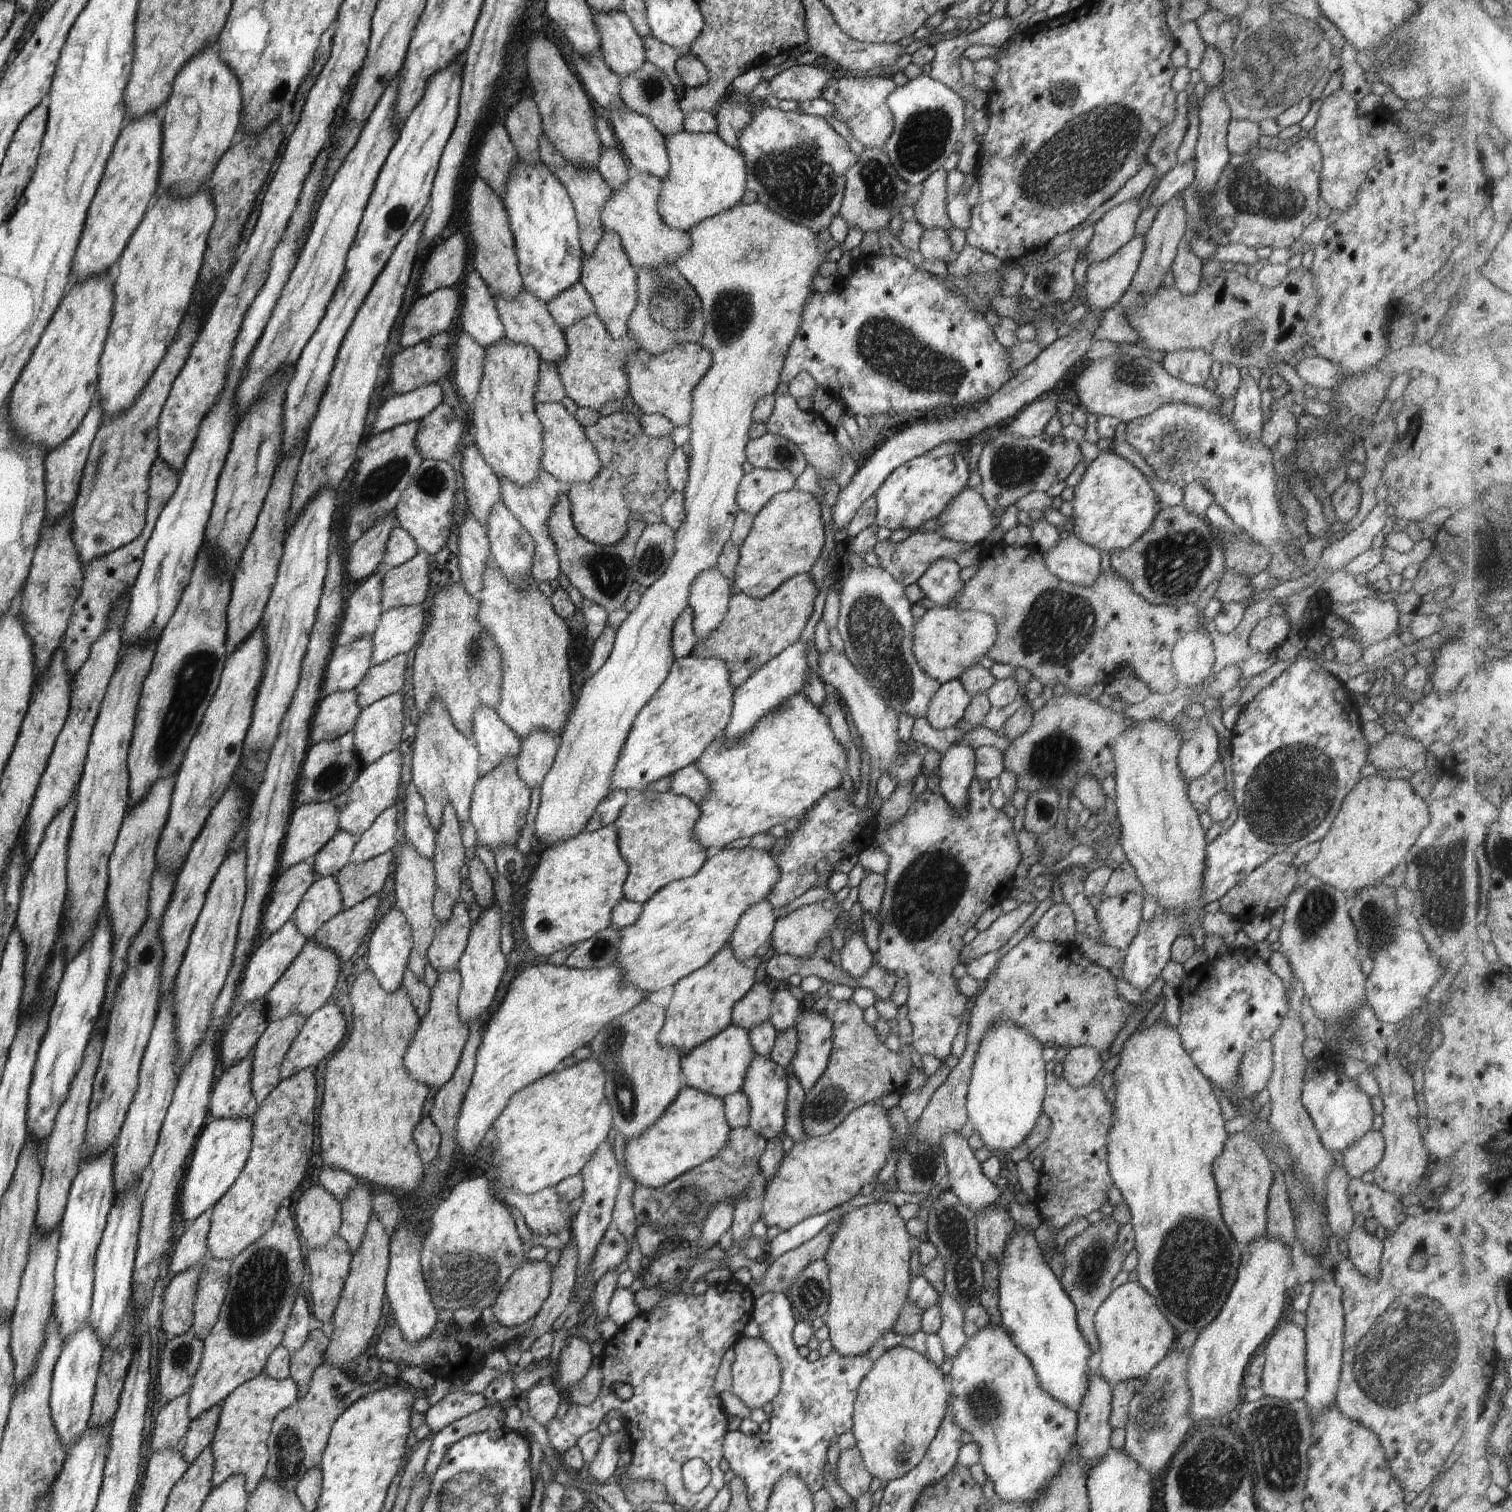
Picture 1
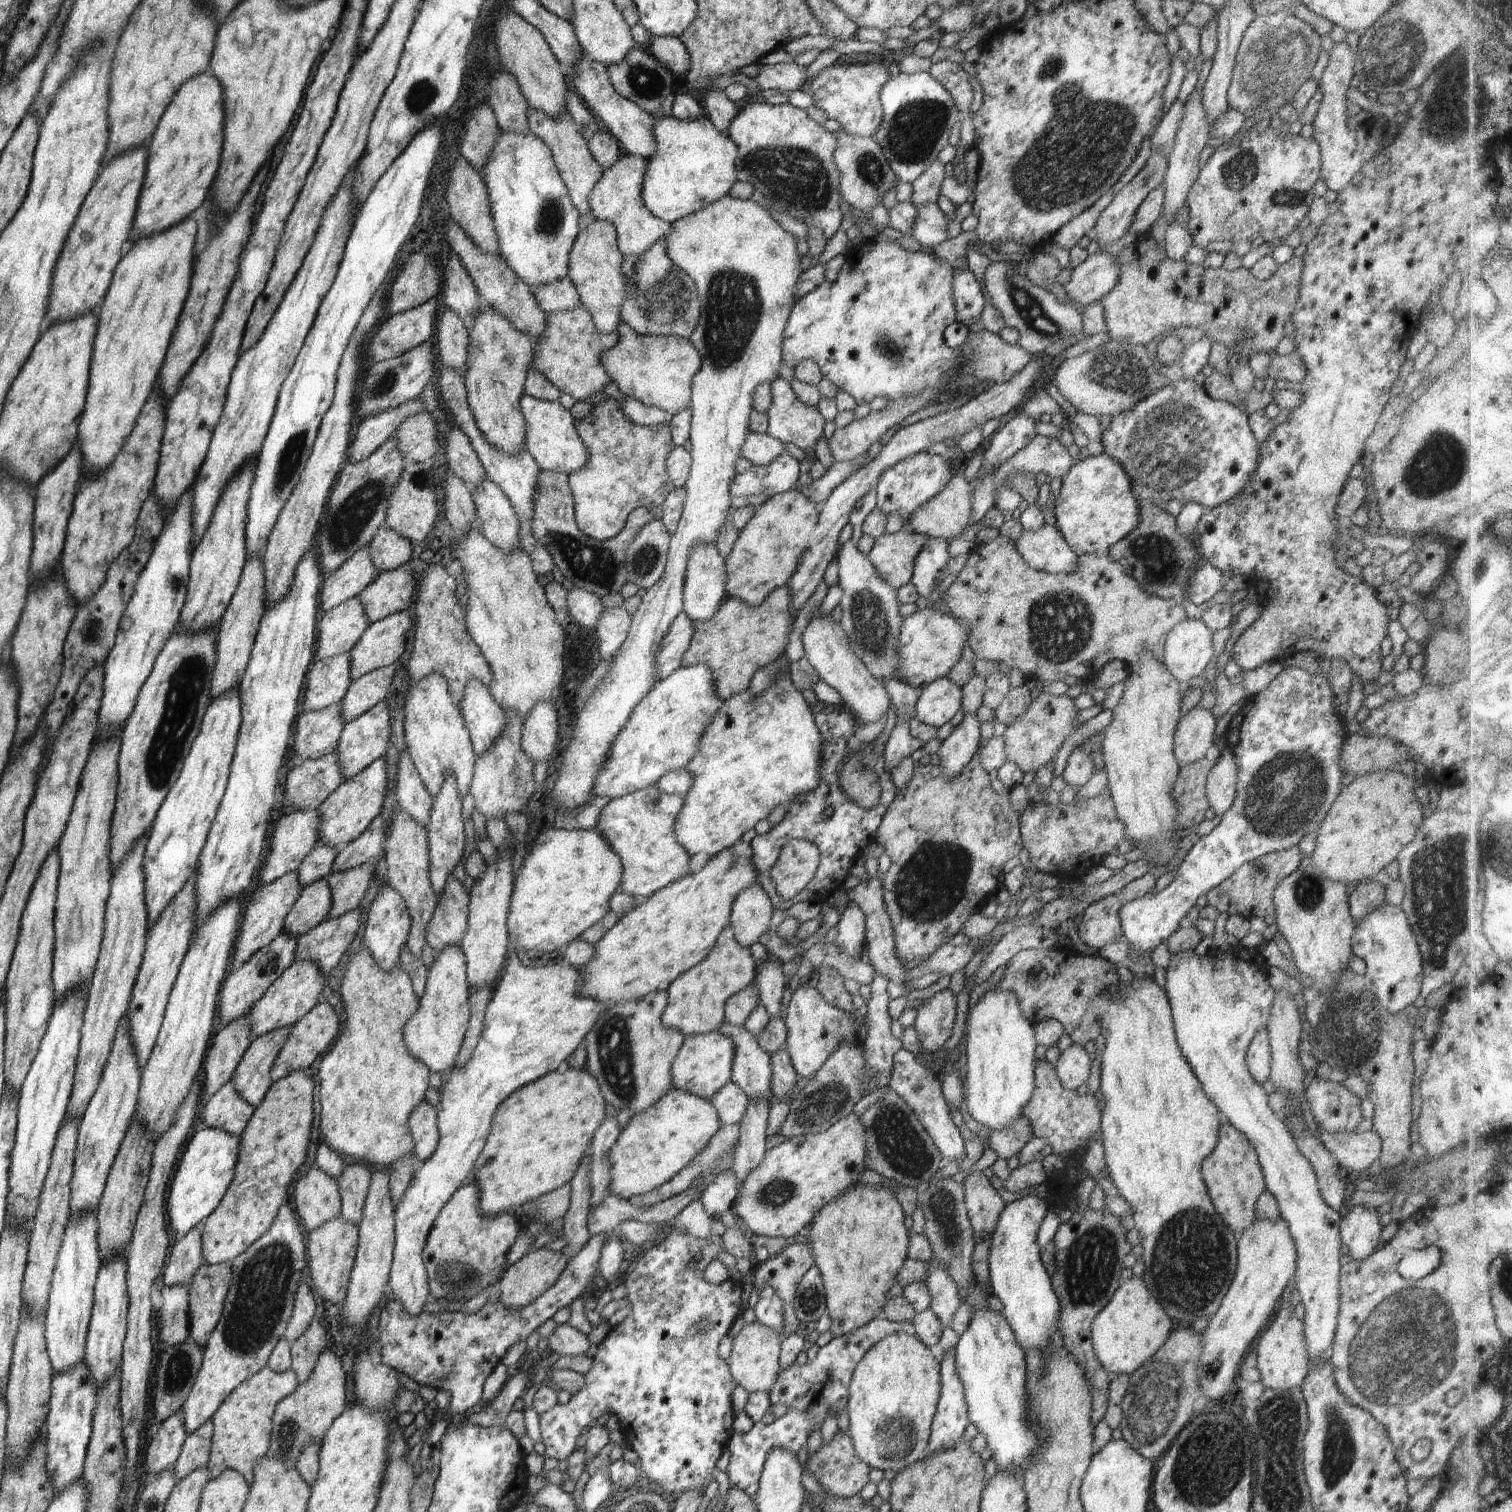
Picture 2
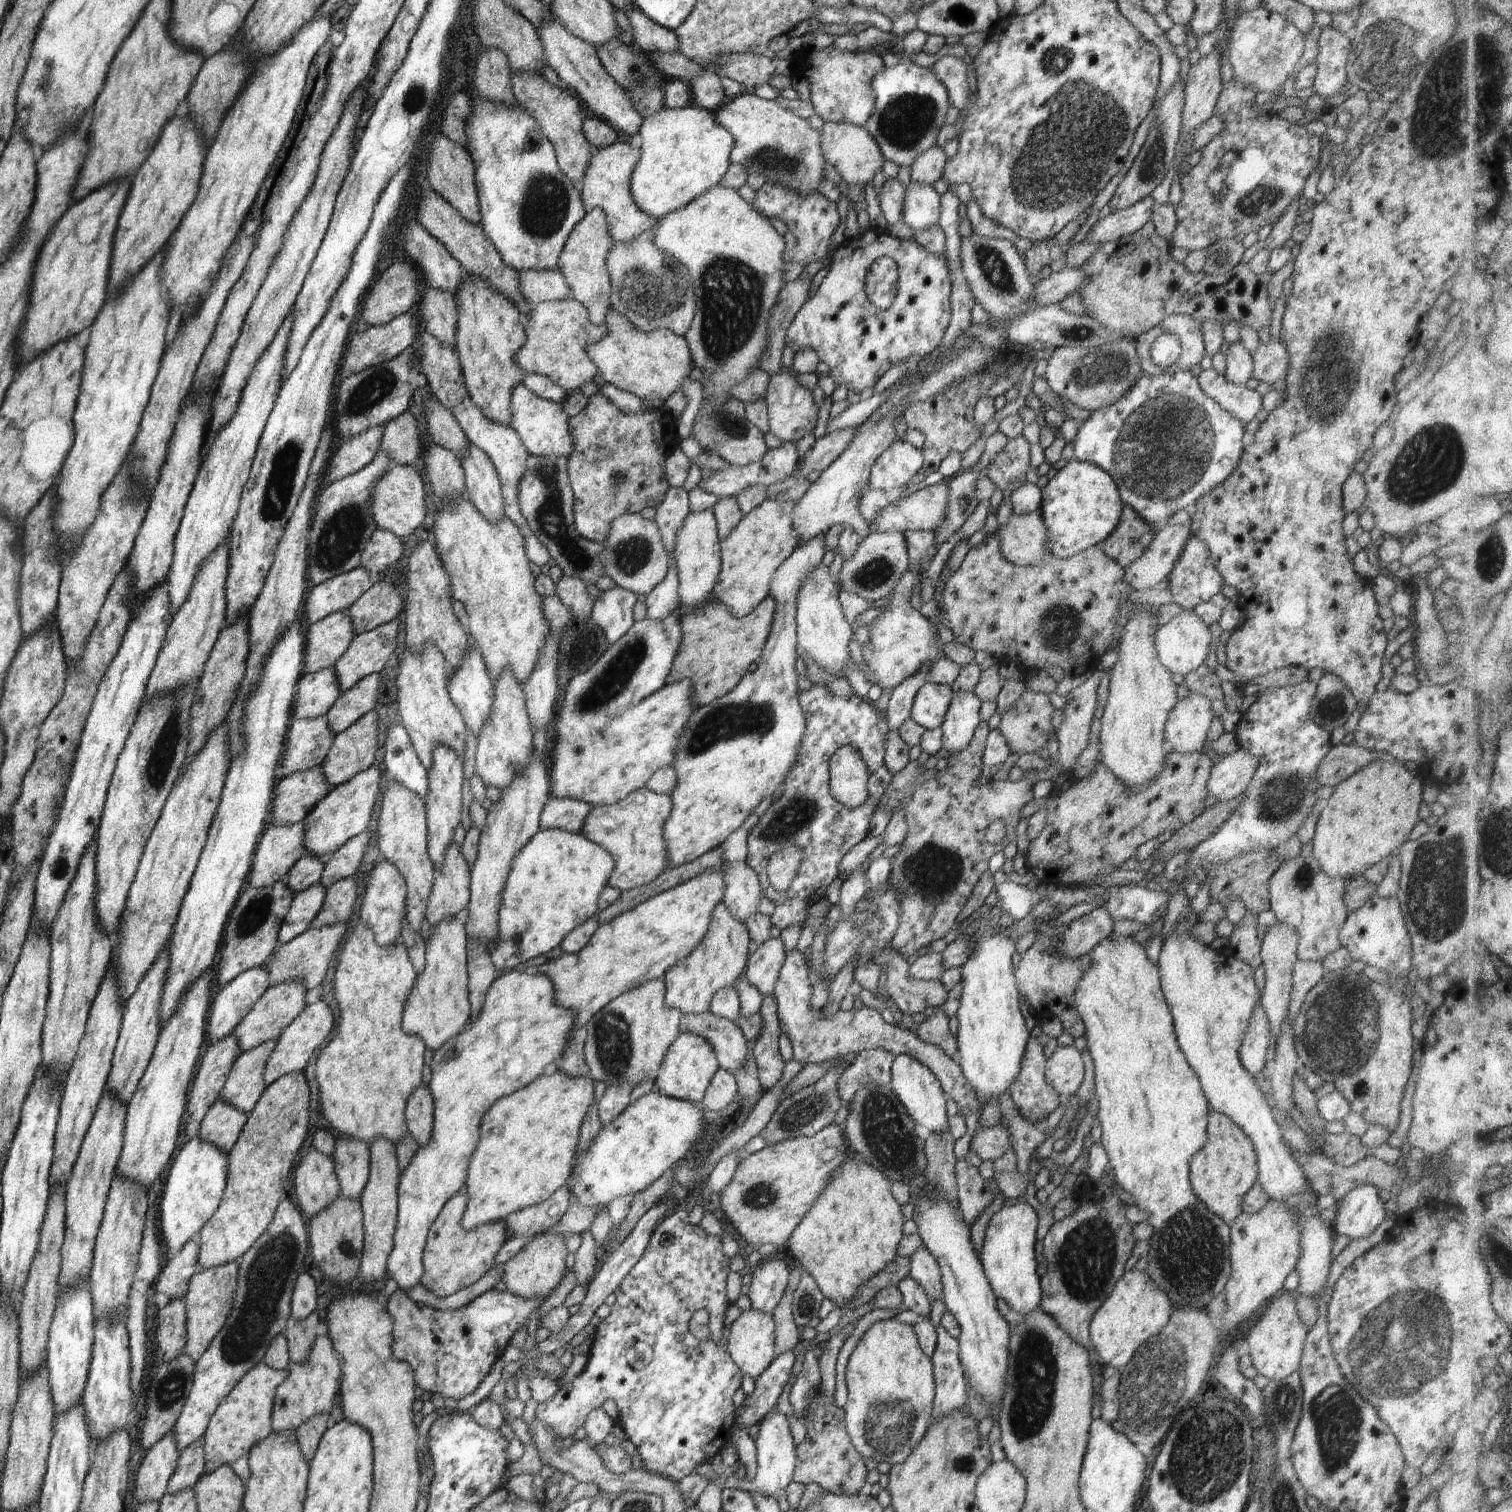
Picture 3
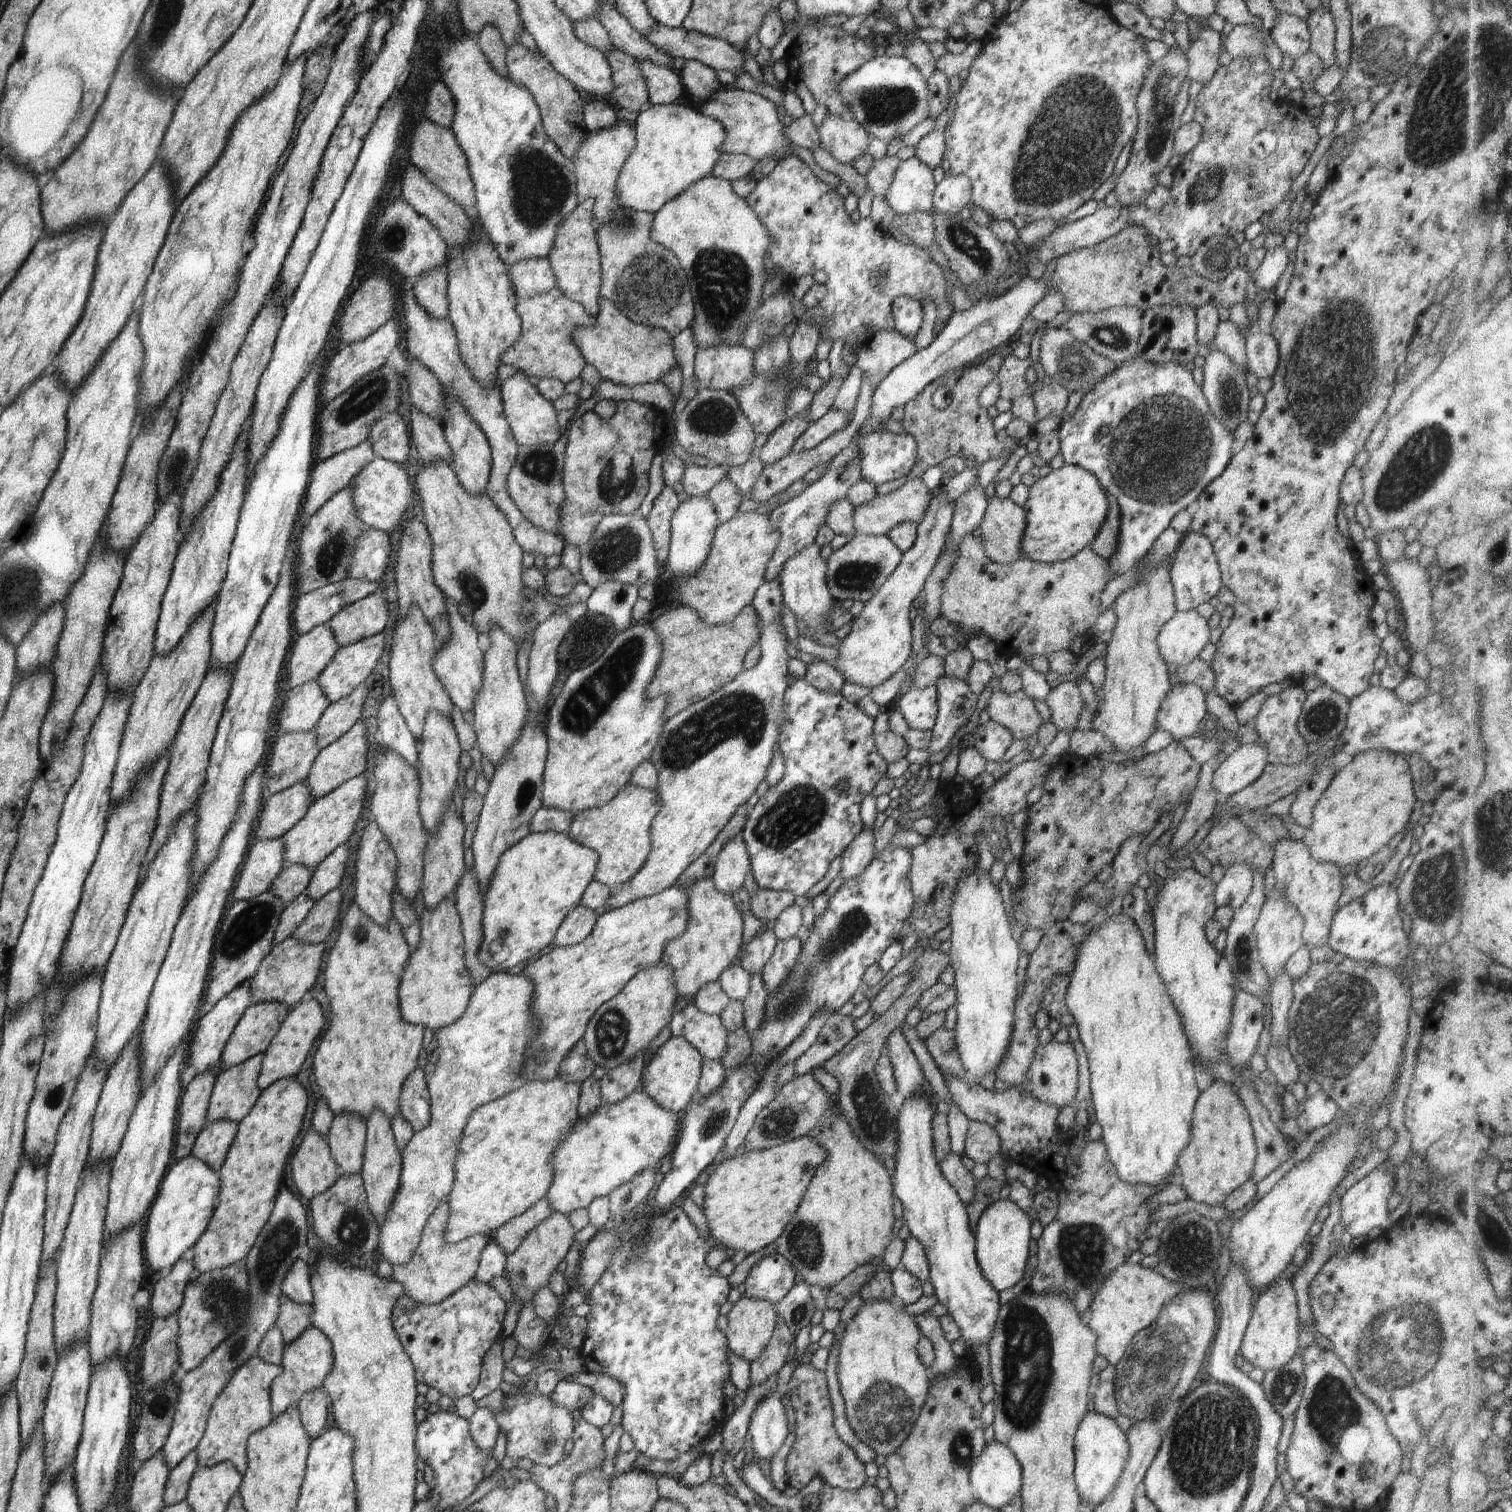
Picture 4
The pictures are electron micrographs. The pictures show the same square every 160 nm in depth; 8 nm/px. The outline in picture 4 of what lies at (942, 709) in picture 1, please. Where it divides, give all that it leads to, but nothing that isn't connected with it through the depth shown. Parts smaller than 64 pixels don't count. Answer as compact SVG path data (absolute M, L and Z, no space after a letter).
M934 685L924 688L912 686L908 692L905 692L900 698L895 700L893 707L902 713L910 729L932 730L936 722L938 710L937 694L938 689Z

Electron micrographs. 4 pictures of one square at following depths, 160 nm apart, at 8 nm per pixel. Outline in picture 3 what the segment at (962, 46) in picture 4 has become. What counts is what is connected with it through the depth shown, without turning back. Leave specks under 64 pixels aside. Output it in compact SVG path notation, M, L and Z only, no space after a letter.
M946 55L933 65L932 72L943 88L946 88L951 106L959 111L967 106L971 94L966 78L968 68L962 59Z

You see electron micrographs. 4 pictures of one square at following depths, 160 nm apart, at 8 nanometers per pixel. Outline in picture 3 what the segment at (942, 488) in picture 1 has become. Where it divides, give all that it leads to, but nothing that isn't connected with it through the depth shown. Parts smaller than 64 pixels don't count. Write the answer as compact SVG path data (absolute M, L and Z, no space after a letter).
M894 442L872 466L870 484L886 494L900 489L917 476L924 465L920 449L908 442Z

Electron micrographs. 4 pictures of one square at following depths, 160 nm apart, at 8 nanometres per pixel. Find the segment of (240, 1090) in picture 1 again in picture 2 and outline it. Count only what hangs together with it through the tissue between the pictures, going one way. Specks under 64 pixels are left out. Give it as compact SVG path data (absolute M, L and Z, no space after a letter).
M233 1080L222 1085L222 1088L204 1104L204 1124L208 1128L218 1129L239 1137L255 1107L249 1105L235 1089Z

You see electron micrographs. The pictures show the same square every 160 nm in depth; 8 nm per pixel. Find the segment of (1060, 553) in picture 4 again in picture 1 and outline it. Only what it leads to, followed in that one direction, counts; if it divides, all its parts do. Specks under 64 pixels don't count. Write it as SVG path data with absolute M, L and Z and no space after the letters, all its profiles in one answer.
M1112 450L1102 451L1084 470L1081 480L1074 487L1074 498L1071 500L1074 524L1069 527L1076 537L1098 552L1110 552L1130 548L1131 544L1140 538L1155 521L1158 509L1154 499L1154 488L1146 476L1132 465L1130 461L1120 457Z

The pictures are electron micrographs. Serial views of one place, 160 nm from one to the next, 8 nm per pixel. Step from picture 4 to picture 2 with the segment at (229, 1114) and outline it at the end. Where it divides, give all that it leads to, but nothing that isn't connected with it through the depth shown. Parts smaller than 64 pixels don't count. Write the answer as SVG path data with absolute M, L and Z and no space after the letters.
M286 1026L252 1039L240 1059L232 1080L237 1093L249 1105L257 1107L268 1092L273 1082L271 1079L273 1062L290 1033L291 1026Z

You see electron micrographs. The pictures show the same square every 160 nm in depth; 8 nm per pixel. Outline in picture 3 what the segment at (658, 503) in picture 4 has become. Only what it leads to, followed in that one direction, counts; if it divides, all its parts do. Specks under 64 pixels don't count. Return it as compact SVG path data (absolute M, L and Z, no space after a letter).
M670 487L666 492L664 501L656 509L655 522L658 526L668 557L673 556L676 548L676 536L690 514L688 492L682 487Z

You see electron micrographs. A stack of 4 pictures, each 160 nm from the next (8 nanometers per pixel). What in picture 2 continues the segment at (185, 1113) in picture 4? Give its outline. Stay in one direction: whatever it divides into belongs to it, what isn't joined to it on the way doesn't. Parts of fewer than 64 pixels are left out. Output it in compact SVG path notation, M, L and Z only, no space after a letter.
M249 1018L227 1024L212 1039L204 1059L204 1083L200 1102L206 1104L223 1084L232 1080L240 1059L252 1042Z

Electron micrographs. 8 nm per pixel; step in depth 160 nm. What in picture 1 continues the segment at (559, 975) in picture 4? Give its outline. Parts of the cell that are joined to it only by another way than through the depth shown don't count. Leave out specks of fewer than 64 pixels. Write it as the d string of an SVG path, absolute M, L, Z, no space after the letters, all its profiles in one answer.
M751 846L743 849L722 848L719 854L707 858L696 874L661 888L642 905L635 923L619 930L621 943L612 965L621 971L621 986L633 986L643 993L652 994L666 986L674 986L680 979L708 964L724 945L729 944L740 915L766 899L779 876L777 860L768 851L755 850Z

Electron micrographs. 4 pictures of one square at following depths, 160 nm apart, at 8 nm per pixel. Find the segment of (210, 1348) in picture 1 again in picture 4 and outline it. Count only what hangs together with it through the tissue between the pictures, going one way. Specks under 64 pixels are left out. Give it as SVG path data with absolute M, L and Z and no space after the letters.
M283 1184L274 1201L266 1226L260 1231L255 1245L245 1258L249 1280L249 1309L243 1324L225 1338L200 1366L187 1372L179 1383L172 1428L160 1450L169 1471L178 1466L186 1455L198 1446L204 1436L209 1412L216 1397L226 1386L228 1379L232 1378L234 1371L238 1370L248 1358L256 1355L259 1340L270 1327L274 1326L279 1311L279 1296L282 1295L282 1281L291 1269L292 1263L299 1258L302 1246L306 1244L307 1232L306 1210Z

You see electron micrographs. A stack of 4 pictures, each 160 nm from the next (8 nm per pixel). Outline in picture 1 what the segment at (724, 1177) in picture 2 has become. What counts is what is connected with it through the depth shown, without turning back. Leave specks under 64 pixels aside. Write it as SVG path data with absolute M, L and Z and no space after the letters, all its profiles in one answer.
M716 1200L711 1211L703 1215L702 1239L697 1243L706 1250L716 1245L719 1236L722 1236L732 1224L733 1221L733 1202Z

